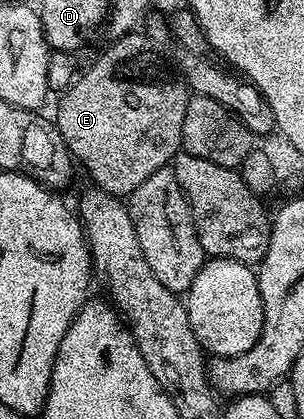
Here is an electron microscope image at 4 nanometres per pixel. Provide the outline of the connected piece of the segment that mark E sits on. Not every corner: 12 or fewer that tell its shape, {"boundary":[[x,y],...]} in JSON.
{"boundary":[[119,37],[54,123],[93,185],[132,195],[182,148],[190,90],[132,84]]}

